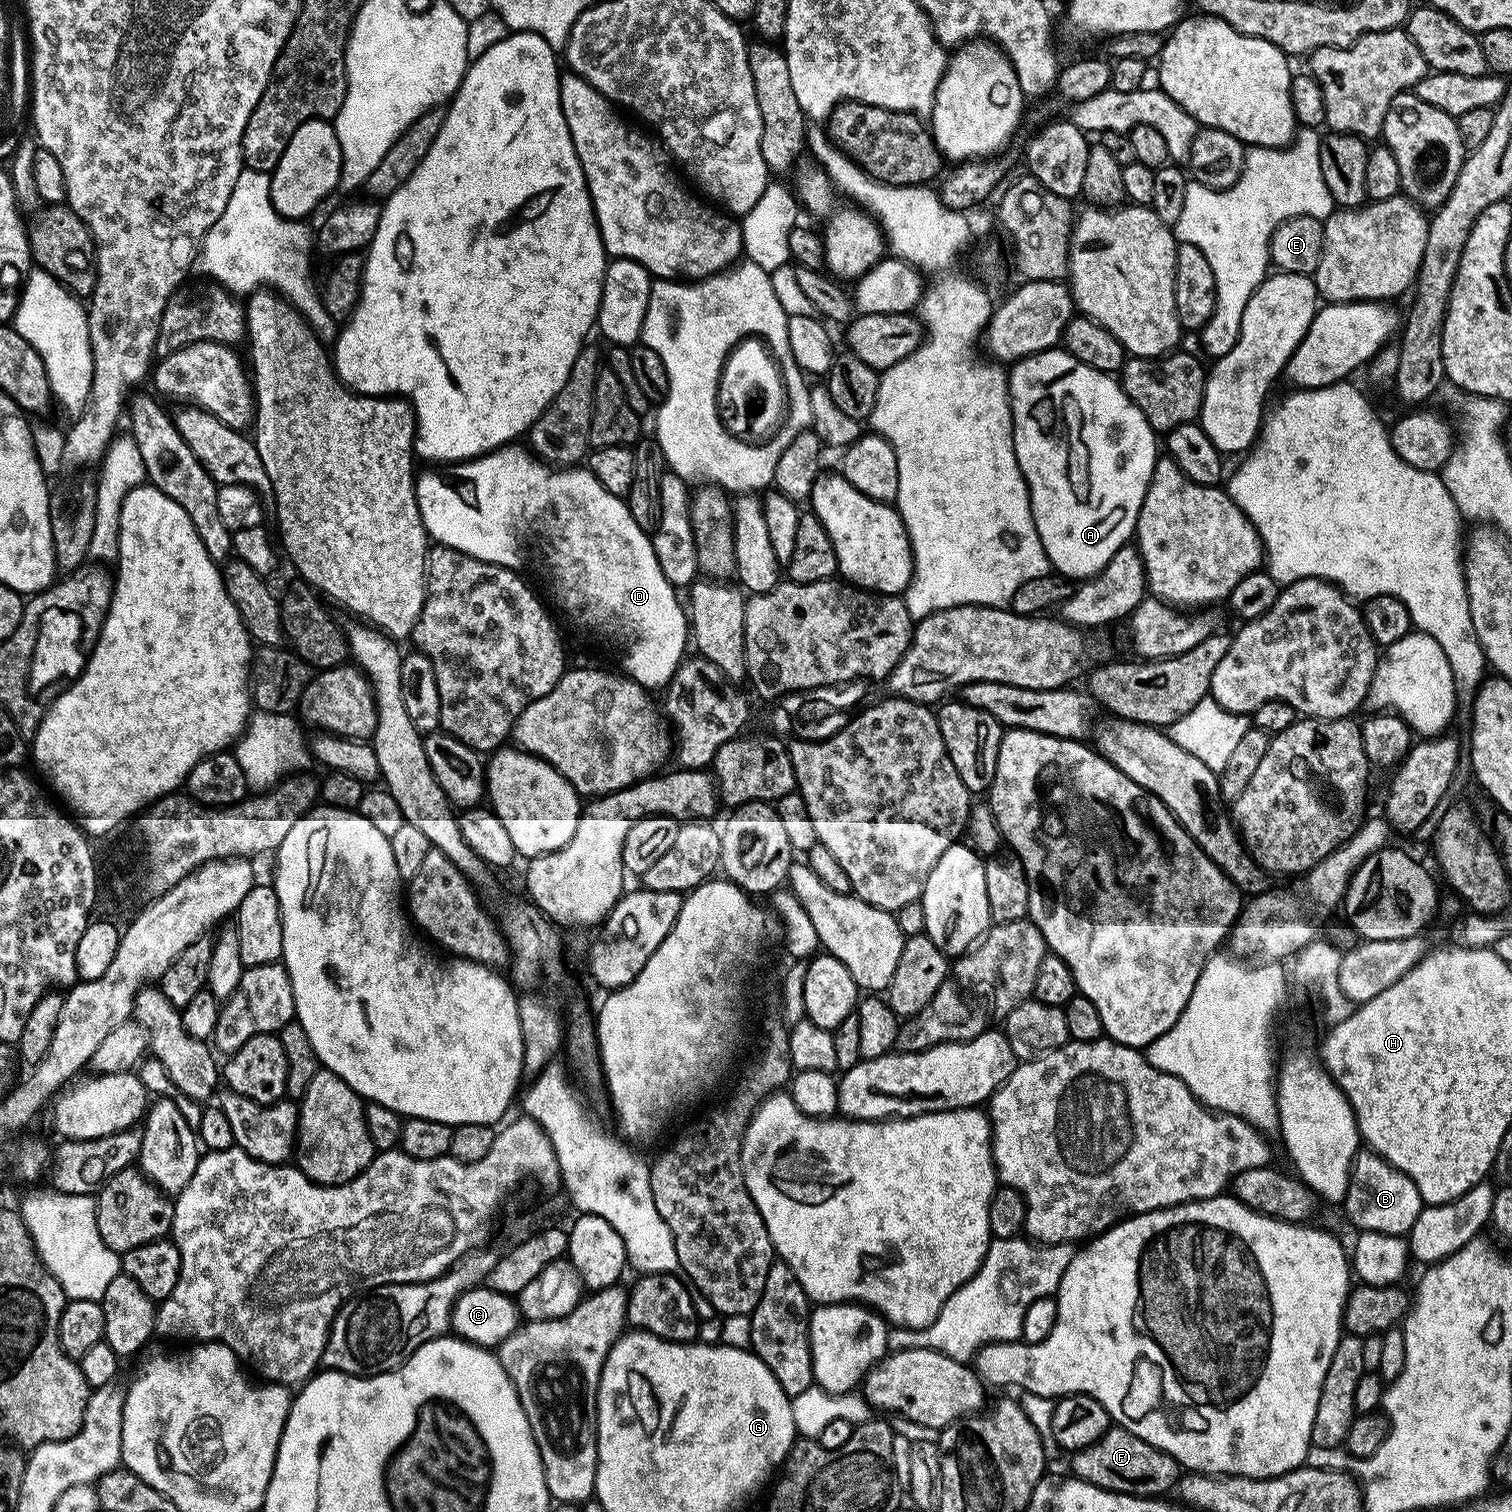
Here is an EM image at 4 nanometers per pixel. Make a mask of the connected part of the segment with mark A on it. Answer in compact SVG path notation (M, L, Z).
M1060 346L1047 348L1045 352L1028 356L1025 360L1015 361L1008 372L1008 397L1012 403L1014 454L1018 458L1018 466L1022 470L1024 480L1028 484L1028 497L1032 507L1034 526L1038 530L1038 538L1042 538L1042 546L1048 555L1049 565L1059 575L1073 582L1083 582L1097 576L1106 566L1106 562L1110 562L1110 558L1114 558L1116 551L1133 539L1136 531L1136 519L1140 513L1142 502L1146 498L1148 483L1158 459L1158 451L1156 452L1157 433L1152 431L1150 422L1146 422L1142 410L1138 410L1138 406L1134 406L1134 402L1130 402L1130 398L1120 387L1119 379L1115 375L1099 372L1078 362L1078 358L1074 358Z

